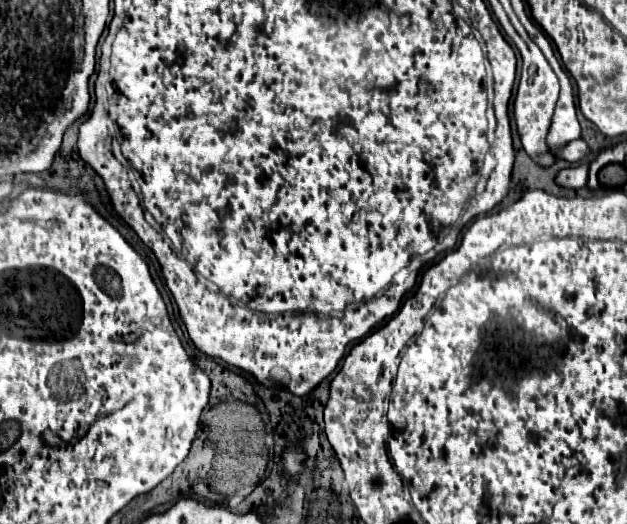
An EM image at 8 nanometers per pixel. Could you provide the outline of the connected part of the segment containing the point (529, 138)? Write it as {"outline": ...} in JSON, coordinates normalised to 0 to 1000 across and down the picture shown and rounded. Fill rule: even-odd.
{"outline":[[[829,61],[817,65],[813,73],[820,76],[820,84],[826,88],[826,95],[833,103],[833,145],[829,145],[826,179],[820,191],[820,225],[823,225],[823,240],[826,240],[826,256],[829,256],[836,286],[842,290],[845,302],[858,302],[858,298],[877,290],[877,282],[871,275],[871,256],[877,248],[884,202],[890,191],[890,172],[893,172],[890,149],[852,80],[848,80],[848,88],[839,84],[839,76],[829,69]]]}

